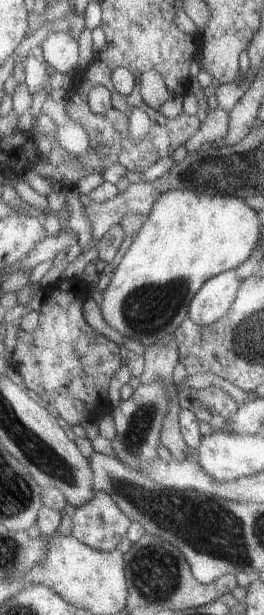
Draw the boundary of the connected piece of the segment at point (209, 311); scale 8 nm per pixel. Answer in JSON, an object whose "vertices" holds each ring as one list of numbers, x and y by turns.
{"vertices":[[233,269,207,279,190,299,187,318,199,326,216,321,232,305,238,284,239,279]]}

